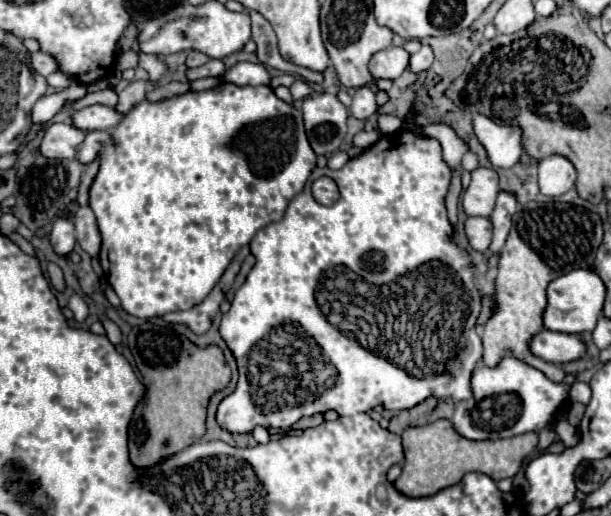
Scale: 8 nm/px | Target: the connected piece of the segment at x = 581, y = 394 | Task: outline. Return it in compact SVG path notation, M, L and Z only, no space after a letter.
M574 381L572 387L570 387L570 401L572 403L582 403L586 405L590 401L590 387L586 383L580 383L580 381Z

